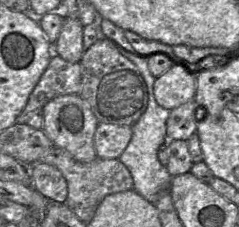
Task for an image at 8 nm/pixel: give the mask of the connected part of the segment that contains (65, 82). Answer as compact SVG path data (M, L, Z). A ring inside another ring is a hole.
M52 55L49 63L30 93L25 107L16 118L16 123L26 124L35 111L55 97L78 94L81 91L80 63L70 63L58 55Z

